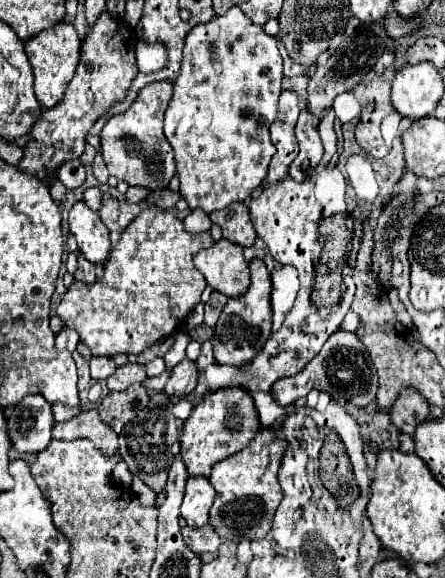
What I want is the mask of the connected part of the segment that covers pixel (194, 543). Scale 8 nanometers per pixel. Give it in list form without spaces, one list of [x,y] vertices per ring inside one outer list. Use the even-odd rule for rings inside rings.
[[[204,525],[200,529],[192,529],[192,527],[182,527],[182,537],[184,543],[196,551],[198,555],[208,553],[208,551],[218,551],[220,547],[220,537],[216,535],[216,531],[210,525]]]

